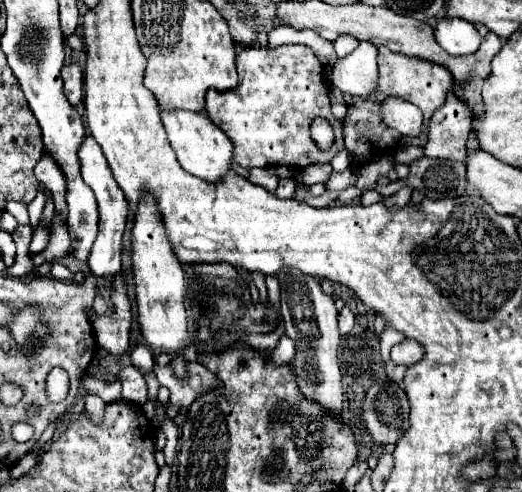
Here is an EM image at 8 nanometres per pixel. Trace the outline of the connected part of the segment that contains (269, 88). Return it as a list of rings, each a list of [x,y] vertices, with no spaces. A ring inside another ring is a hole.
[[[280,45],[276,49],[266,47],[250,47],[242,49],[236,55],[238,67],[238,87],[226,93],[208,91],[206,95],[206,113],[208,117],[234,141],[234,161],[244,169],[254,167],[276,167],[290,165],[294,169],[302,169],[316,163],[330,163],[332,157],[344,149],[342,125],[330,111],[330,85],[324,83],[324,65],[306,45]],[[316,117],[326,119],[334,129],[334,145],[328,151],[318,149],[318,145],[310,137],[310,125]]]

